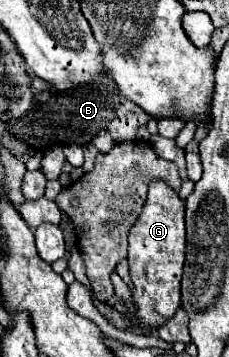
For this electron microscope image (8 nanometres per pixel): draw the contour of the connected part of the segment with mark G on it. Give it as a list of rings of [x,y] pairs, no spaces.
[[[151,181],[149,183],[149,195],[147,195],[147,201],[143,205],[143,211],[141,211],[139,219],[129,229],[127,259],[129,277],[131,277],[131,283],[133,283],[131,301],[137,307],[131,313],[131,317],[143,329],[161,327],[161,323],[167,323],[167,319],[171,319],[171,315],[181,305],[179,281],[181,281],[183,263],[185,263],[185,213],[183,211],[185,211],[185,203],[177,197],[177,193],[165,181]]]

